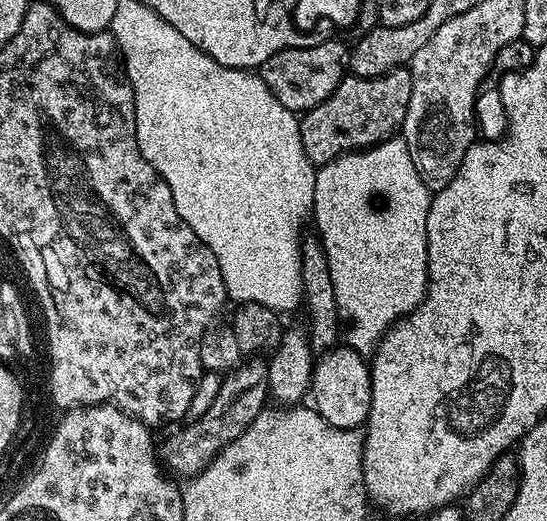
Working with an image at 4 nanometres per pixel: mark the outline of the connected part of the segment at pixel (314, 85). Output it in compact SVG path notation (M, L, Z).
M327 39L316 41L312 47L290 47L281 49L269 57L261 68L261 74L265 85L285 105L285 109L296 113L302 113L321 105L337 89L337 85L343 80L349 71L349 47L339 39Z

